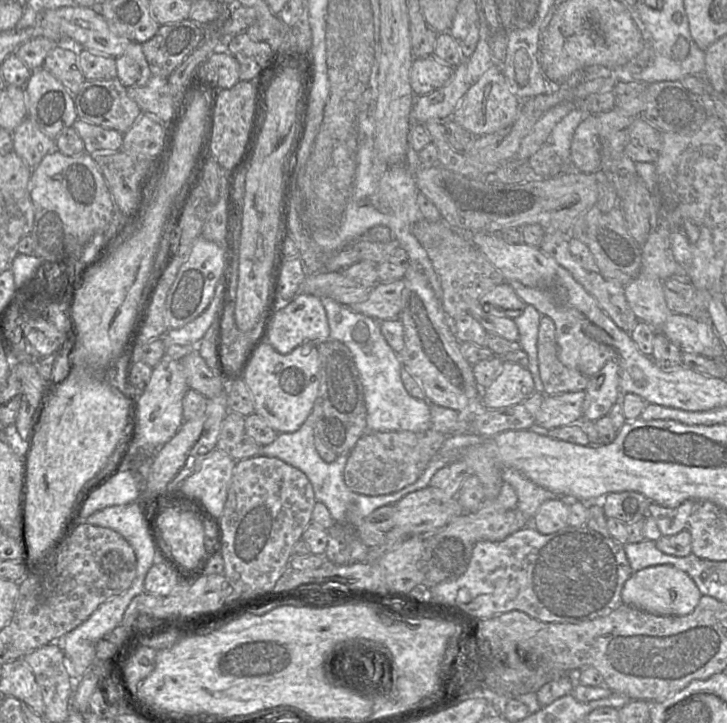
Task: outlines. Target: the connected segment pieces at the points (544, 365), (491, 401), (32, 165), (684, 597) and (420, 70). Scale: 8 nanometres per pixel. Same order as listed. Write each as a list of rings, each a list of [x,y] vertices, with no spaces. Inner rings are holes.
[[[542,316],[537,338],[537,356],[540,379],[545,395],[565,392],[585,391],[589,377],[568,368],[559,359],[555,338],[555,324],[547,316]]]
[[[503,362],[500,375],[492,384],[482,389],[480,402],[485,409],[499,409],[519,404],[535,392],[534,380],[527,368],[511,362]]]
[[[29,117],[11,135],[13,151],[30,169],[35,169],[46,155],[58,151],[54,139],[44,134]]]
[[[655,565],[633,572],[624,583],[621,598],[625,605],[659,616],[690,614],[702,597],[693,579],[672,565]]]
[[[434,53],[415,57],[410,69],[410,84],[416,96],[441,88],[452,76],[454,66],[441,60]]]

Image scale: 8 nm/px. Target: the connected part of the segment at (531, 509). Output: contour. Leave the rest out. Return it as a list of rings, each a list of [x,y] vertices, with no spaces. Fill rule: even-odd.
[[[503,468],[502,478],[516,491],[518,496],[517,508],[528,520],[532,520],[543,502],[558,497],[555,493],[535,484],[513,468]]]

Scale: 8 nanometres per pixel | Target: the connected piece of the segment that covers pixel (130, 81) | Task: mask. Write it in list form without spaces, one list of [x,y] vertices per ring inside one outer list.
[[[131,42],[115,61],[117,79],[126,88],[144,86],[152,76],[141,43]]]

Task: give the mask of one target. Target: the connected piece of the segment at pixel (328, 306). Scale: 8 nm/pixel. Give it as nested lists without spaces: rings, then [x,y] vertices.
[[[320,297],[325,308],[330,328],[329,340],[337,340],[345,344],[351,351],[359,374],[365,388],[365,403],[367,408],[367,430],[368,433],[377,432],[423,432],[431,428],[430,404],[426,399],[416,399],[405,389],[401,380],[403,368],[399,354],[389,346],[381,333],[380,322],[357,313],[328,297]]]

